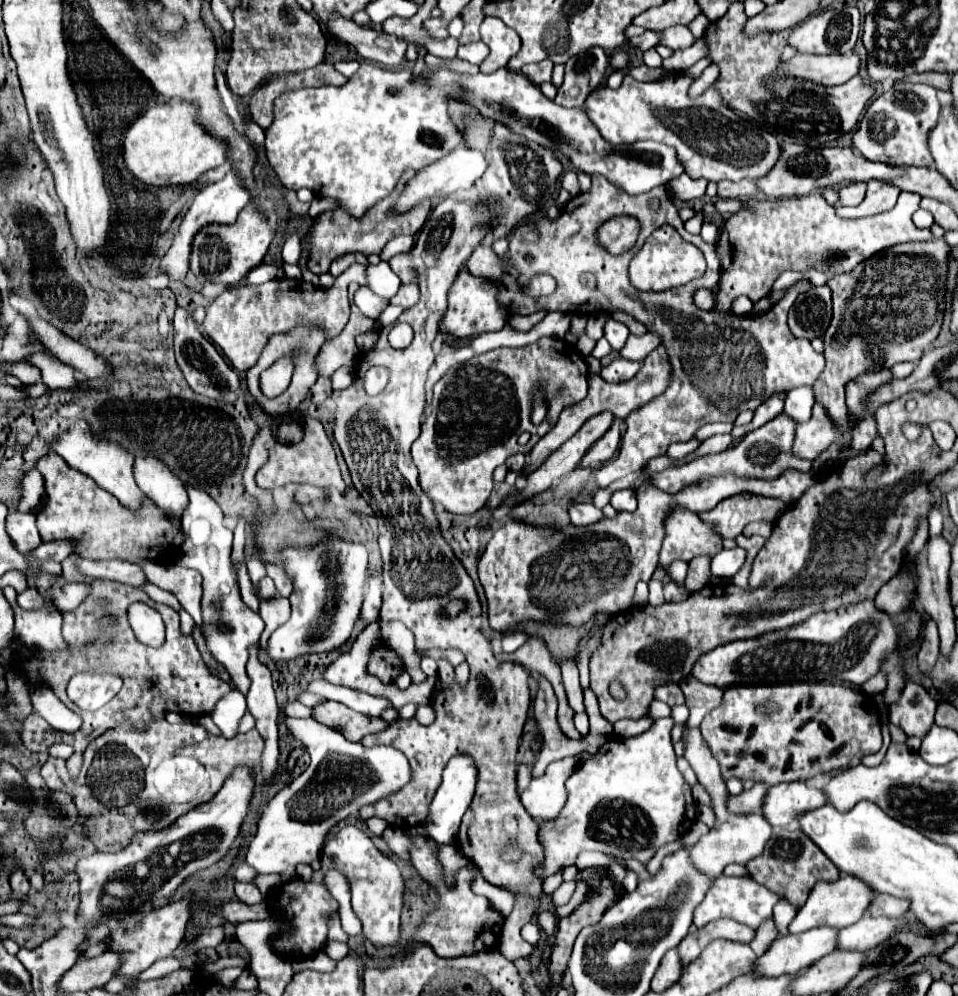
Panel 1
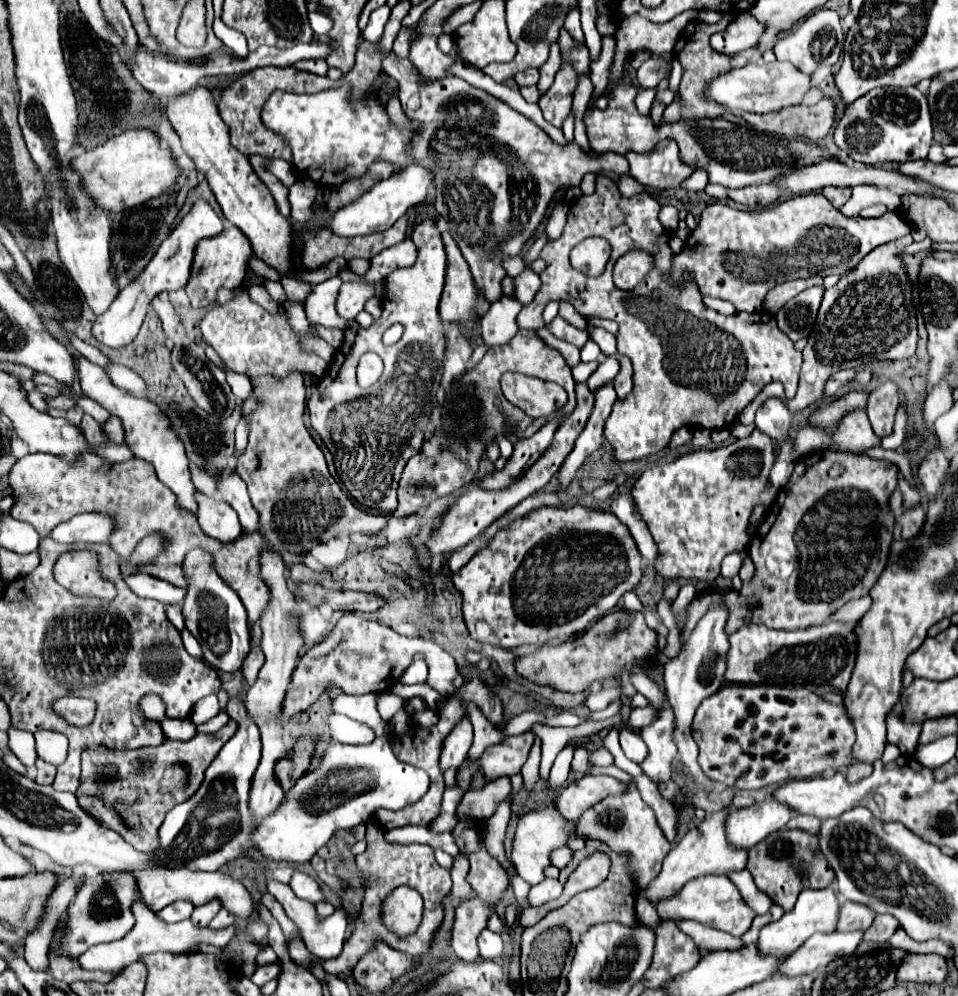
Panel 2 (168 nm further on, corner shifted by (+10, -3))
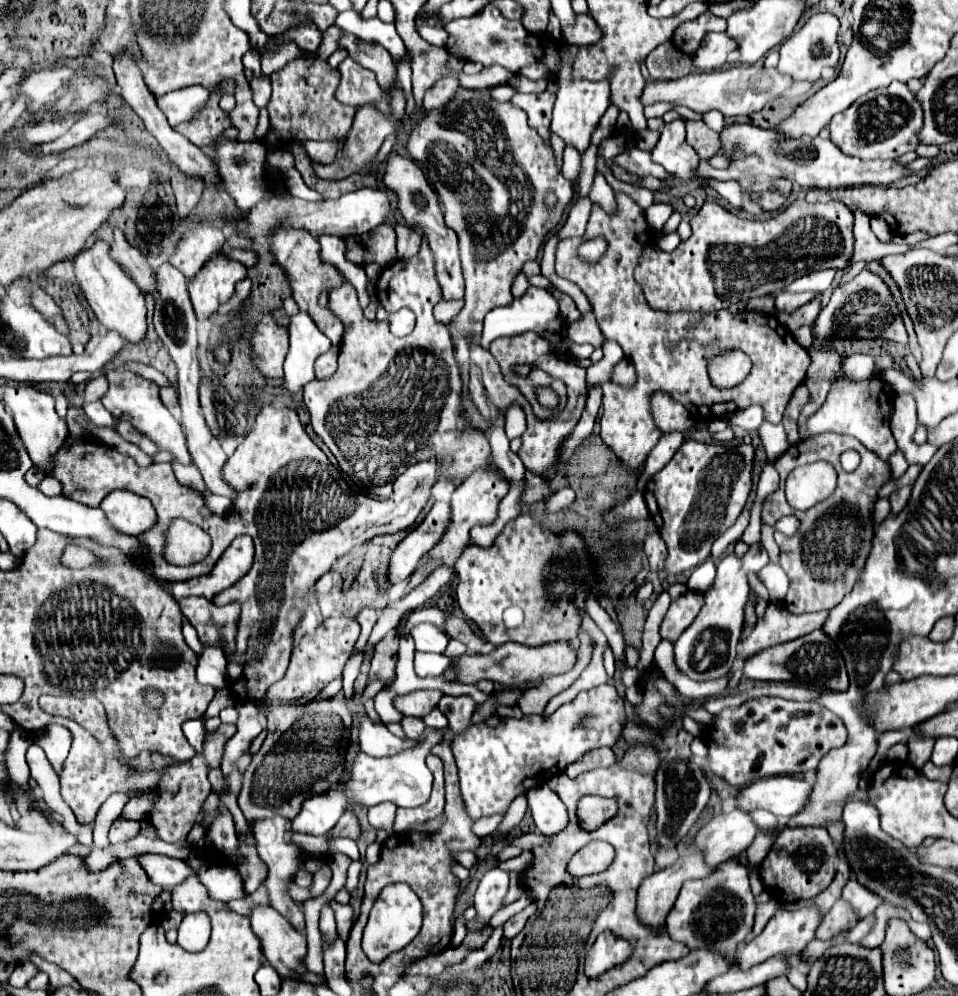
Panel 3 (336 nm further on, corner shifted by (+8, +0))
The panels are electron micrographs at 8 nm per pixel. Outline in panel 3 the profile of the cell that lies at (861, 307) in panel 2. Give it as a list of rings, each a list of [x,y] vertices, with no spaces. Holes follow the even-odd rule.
[[[862,270],[850,282],[838,284],[830,296],[830,302],[822,308],[814,322],[814,348],[824,350],[826,340],[874,340],[886,338],[892,342],[908,344],[908,332],[902,322],[902,312],[894,302],[888,284],[874,272]]]

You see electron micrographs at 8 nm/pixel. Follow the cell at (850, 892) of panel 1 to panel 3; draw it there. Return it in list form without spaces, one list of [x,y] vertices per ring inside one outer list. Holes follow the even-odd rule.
[[[814,904],[806,906],[806,908],[800,908],[800,910],[778,910],[770,918],[770,922],[762,930],[762,934],[756,936],[756,938],[752,938],[750,942],[746,942],[736,952],[736,956],[738,956],[738,968],[740,970],[748,970],[754,964],[760,964],[760,962],[776,956],[778,950],[802,950],[810,940],[814,940],[820,922],[822,922],[822,914],[820,914],[820,908],[814,906]]]

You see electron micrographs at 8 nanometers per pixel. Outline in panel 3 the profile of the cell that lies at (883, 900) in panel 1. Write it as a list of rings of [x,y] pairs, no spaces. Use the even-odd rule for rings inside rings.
[[[838,900],[830,912],[824,916],[822,924],[818,926],[818,932],[816,932],[816,938],[818,940],[830,940],[834,934],[838,932],[844,932],[844,930],[850,930],[852,926],[858,924],[858,914],[854,914],[854,908],[852,906],[846,906],[846,902]]]

